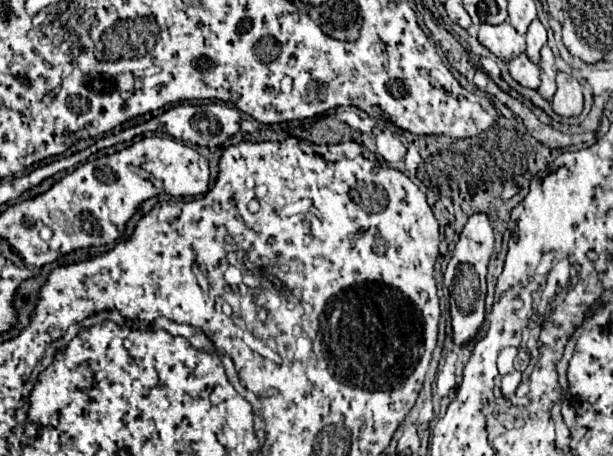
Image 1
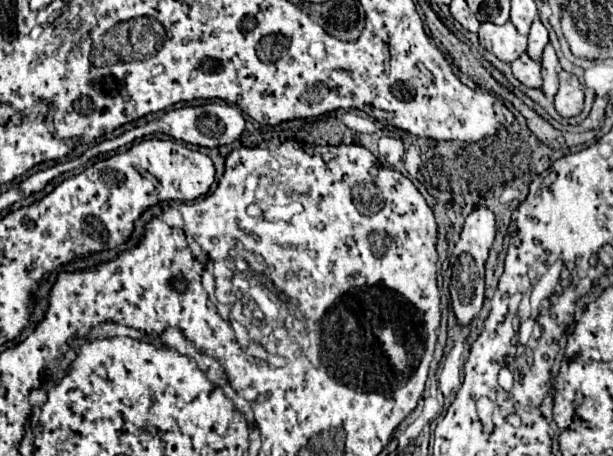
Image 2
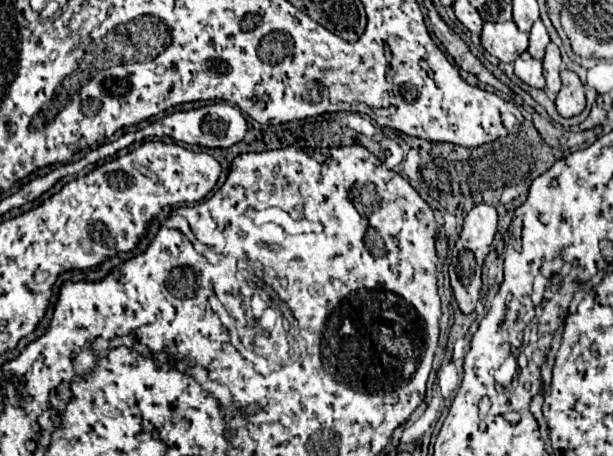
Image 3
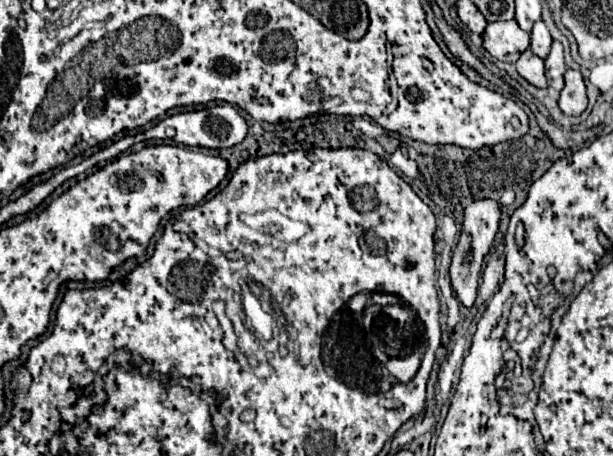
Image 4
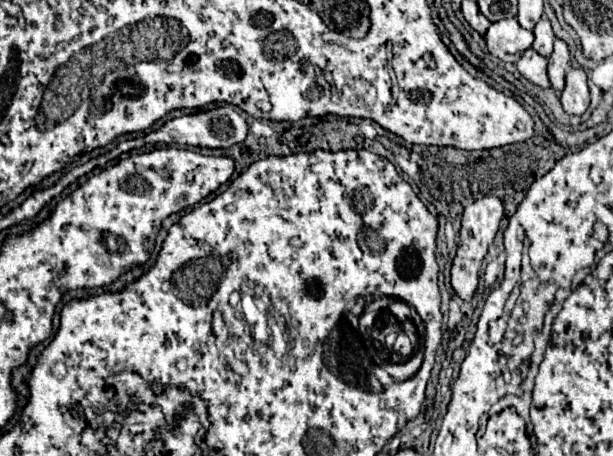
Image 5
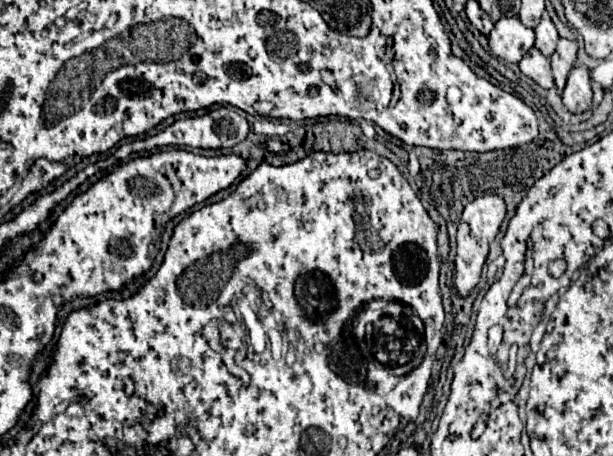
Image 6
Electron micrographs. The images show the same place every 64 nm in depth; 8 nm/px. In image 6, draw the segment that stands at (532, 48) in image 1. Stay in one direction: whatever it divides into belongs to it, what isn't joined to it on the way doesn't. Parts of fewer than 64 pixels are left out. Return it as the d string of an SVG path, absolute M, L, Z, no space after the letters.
M544 14L540 24L536 26L536 48L544 54L544 56L552 56L552 52L556 50L556 42L558 42L558 32L556 32L556 26L552 24L550 16Z

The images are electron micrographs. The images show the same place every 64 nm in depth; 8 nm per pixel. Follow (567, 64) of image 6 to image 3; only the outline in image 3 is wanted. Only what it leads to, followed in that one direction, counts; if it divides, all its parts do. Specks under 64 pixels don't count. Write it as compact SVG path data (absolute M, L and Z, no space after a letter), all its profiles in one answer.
M548 44L548 48L546 48L546 56L544 56L544 60L542 60L542 64L544 64L544 78L546 78L546 92L550 94L548 98L550 100L556 100L556 96L554 94L558 94L560 92L560 70L562 70L562 60L560 60L560 50L558 50L558 46L556 44Z

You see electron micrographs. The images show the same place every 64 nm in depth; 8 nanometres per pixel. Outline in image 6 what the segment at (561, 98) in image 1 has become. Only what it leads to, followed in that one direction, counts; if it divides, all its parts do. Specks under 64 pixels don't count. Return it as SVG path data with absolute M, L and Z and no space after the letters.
M582 66L572 68L572 72L568 74L564 94L562 94L562 102L574 114L582 114L590 108L592 88L590 88L590 74L586 68Z

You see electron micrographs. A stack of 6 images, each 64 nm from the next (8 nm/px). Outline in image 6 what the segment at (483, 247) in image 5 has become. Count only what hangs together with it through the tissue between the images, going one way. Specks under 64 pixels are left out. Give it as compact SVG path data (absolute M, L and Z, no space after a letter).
M496 194L476 198L464 208L464 214L458 224L458 254L454 260L454 288L460 296L468 296L478 284L482 264L488 256L488 244L496 238L504 216L506 216L506 204Z

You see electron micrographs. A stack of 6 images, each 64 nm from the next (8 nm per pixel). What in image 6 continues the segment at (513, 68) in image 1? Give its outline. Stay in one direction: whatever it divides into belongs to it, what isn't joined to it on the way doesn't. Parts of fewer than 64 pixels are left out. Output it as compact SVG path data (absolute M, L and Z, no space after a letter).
M530 48L524 54L522 62L518 62L518 68L522 70L524 76L532 78L542 88L554 88L554 80L552 80L552 70L550 70L548 58L542 56L538 48Z

